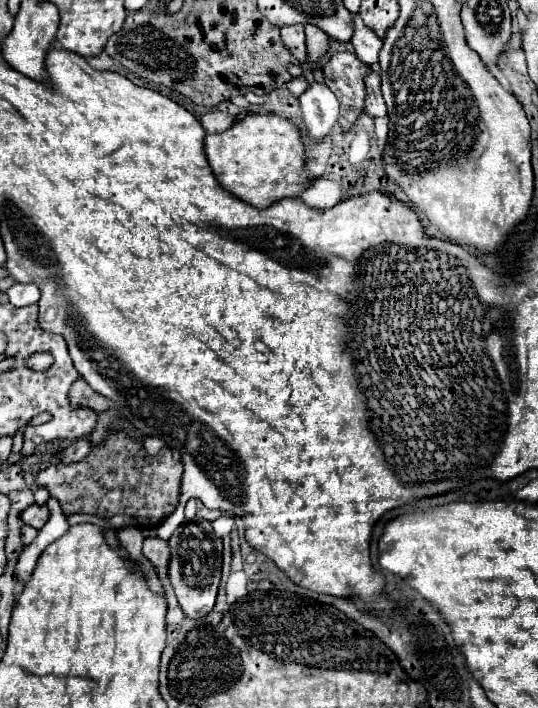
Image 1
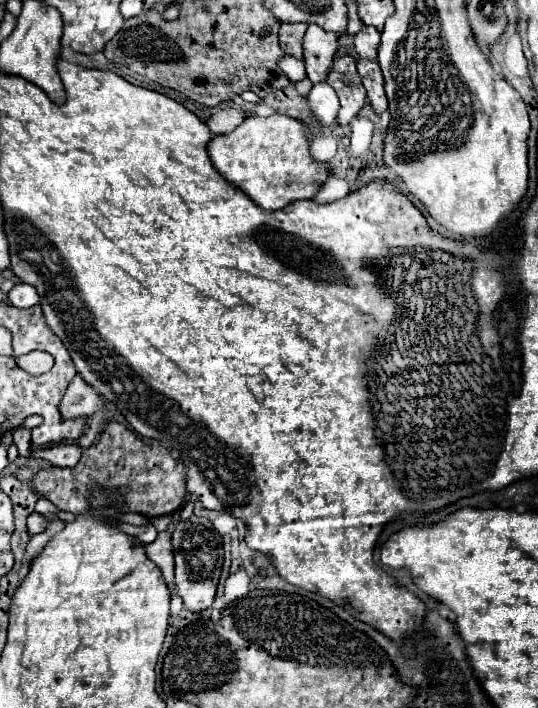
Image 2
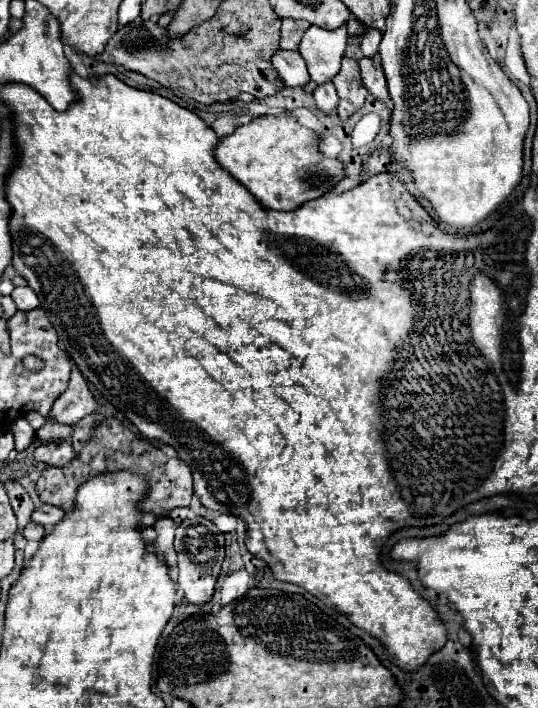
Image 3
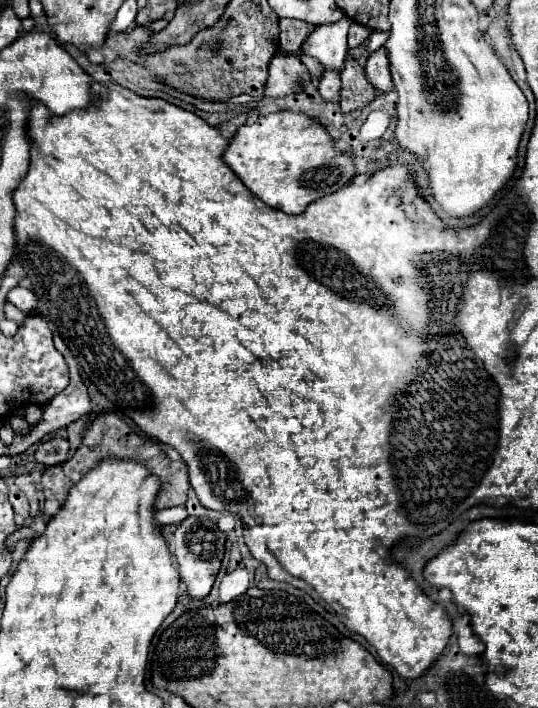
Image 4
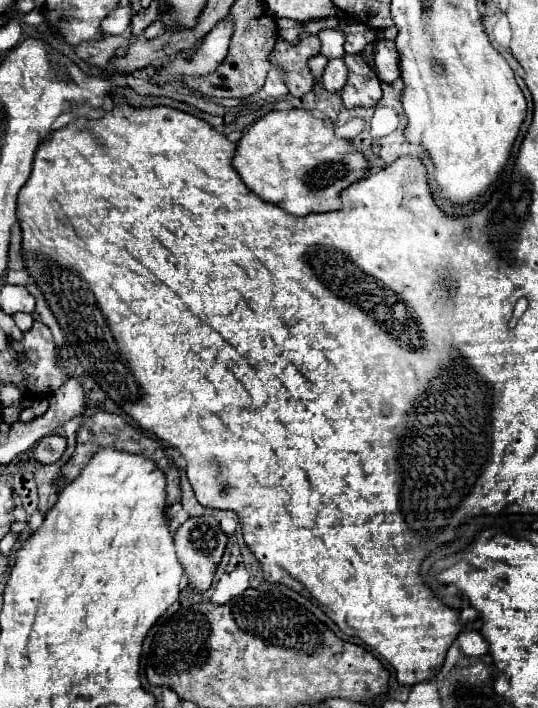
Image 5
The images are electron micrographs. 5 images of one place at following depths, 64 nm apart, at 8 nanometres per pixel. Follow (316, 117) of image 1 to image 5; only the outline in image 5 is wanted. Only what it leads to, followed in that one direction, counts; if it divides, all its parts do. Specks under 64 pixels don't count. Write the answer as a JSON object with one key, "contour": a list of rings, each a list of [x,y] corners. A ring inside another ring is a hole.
{"contour":[[[330,60],[324,70],[324,76],[322,76],[324,90],[338,94],[342,90],[342,86],[346,84],[346,76],[348,76],[348,70],[346,70],[344,60]]]}

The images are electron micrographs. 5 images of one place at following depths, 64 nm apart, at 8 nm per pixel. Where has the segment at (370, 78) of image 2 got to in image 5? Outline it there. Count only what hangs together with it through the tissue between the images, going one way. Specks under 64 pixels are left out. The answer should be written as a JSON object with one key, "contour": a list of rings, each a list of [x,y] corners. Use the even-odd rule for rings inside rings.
{"contour":[[[382,40],[376,44],[374,50],[374,64],[372,64],[378,80],[382,84],[394,84],[398,80],[398,54],[394,42]]]}

